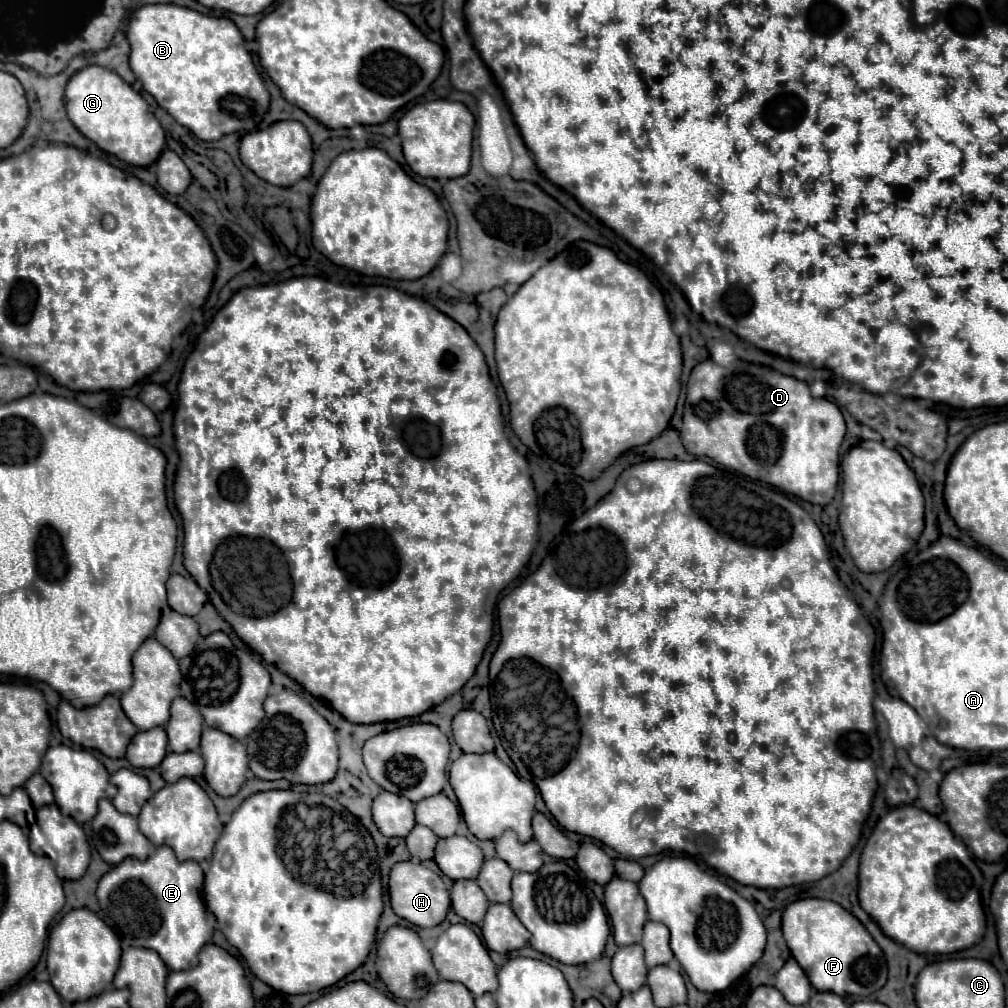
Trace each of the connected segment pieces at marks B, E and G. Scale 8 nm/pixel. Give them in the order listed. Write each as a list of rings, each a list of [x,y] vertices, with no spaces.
[[[150,4],[132,14],[126,36],[130,42],[130,68],[134,76],[142,82],[144,90],[154,96],[158,106],[196,138],[212,142],[232,132],[252,132],[268,112],[270,94],[244,46],[240,30],[230,18],[202,14],[176,4]]]
[[[160,846],[146,860],[126,858],[106,872],[96,888],[100,918],[116,932],[122,946],[152,948],[170,970],[198,964],[198,952],[212,940],[216,918],[204,904],[204,874],[198,862],[180,862],[172,848]]]
[[[86,66],[68,80],[66,112],[88,140],[132,166],[150,166],[164,150],[164,130],[150,112],[146,100],[116,72],[102,66]]]

